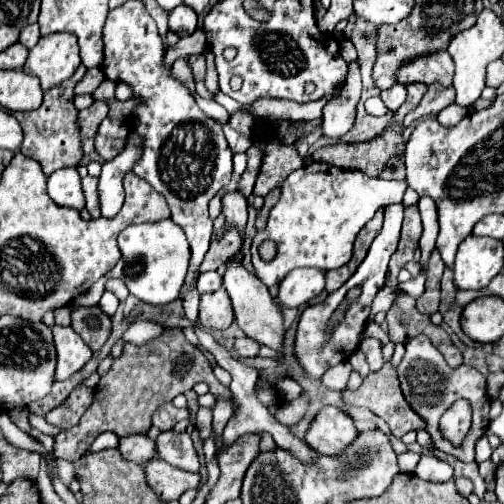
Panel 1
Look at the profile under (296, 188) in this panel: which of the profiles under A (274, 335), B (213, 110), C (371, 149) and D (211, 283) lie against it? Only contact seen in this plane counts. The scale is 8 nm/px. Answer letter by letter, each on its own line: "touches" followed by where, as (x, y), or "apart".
A: touches (261, 280)
B: apart
C: touches (331, 164)
D: apart

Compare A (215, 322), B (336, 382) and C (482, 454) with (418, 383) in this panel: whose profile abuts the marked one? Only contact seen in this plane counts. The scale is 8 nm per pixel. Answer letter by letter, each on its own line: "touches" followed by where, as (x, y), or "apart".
A: apart
B: apart
C: touches (474, 446)

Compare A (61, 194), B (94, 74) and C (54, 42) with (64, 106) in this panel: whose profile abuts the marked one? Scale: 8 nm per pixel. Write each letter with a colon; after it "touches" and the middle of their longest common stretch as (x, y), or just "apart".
A: touches (60, 168)
B: touches (78, 82)
C: touches (63, 81)

